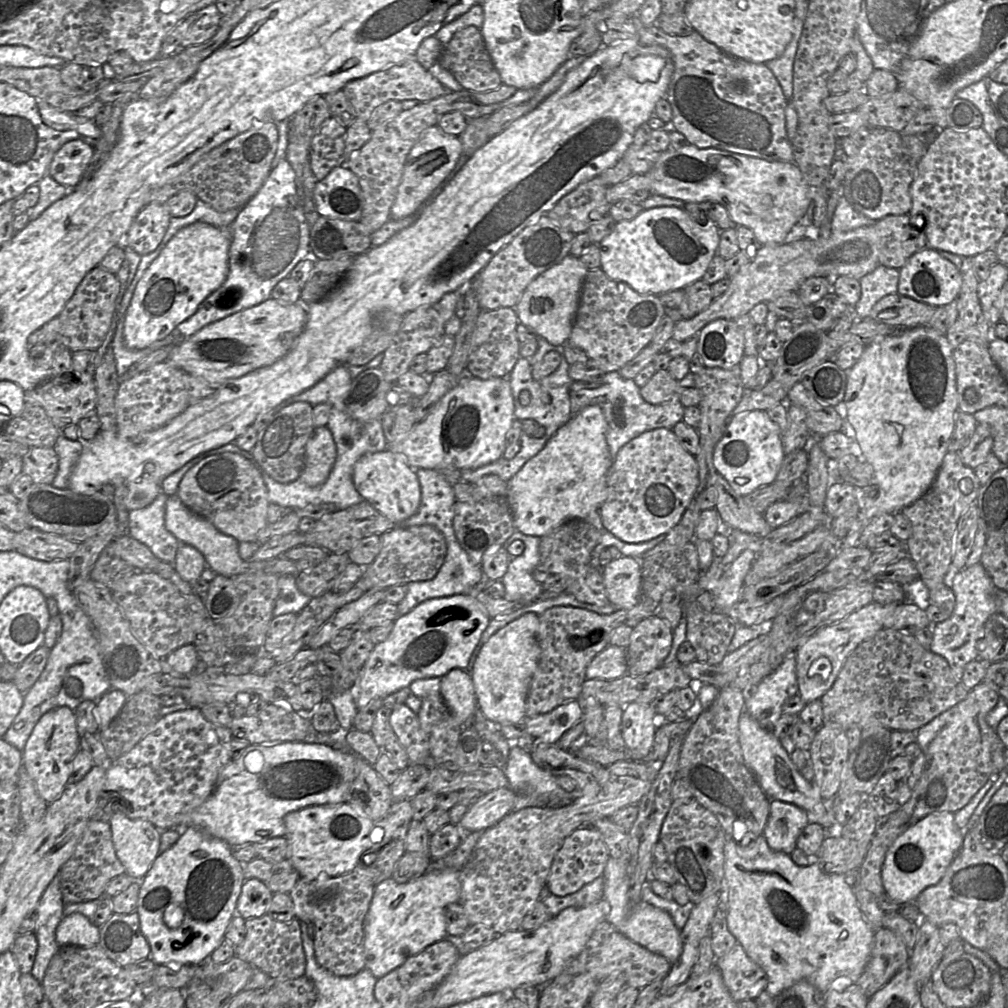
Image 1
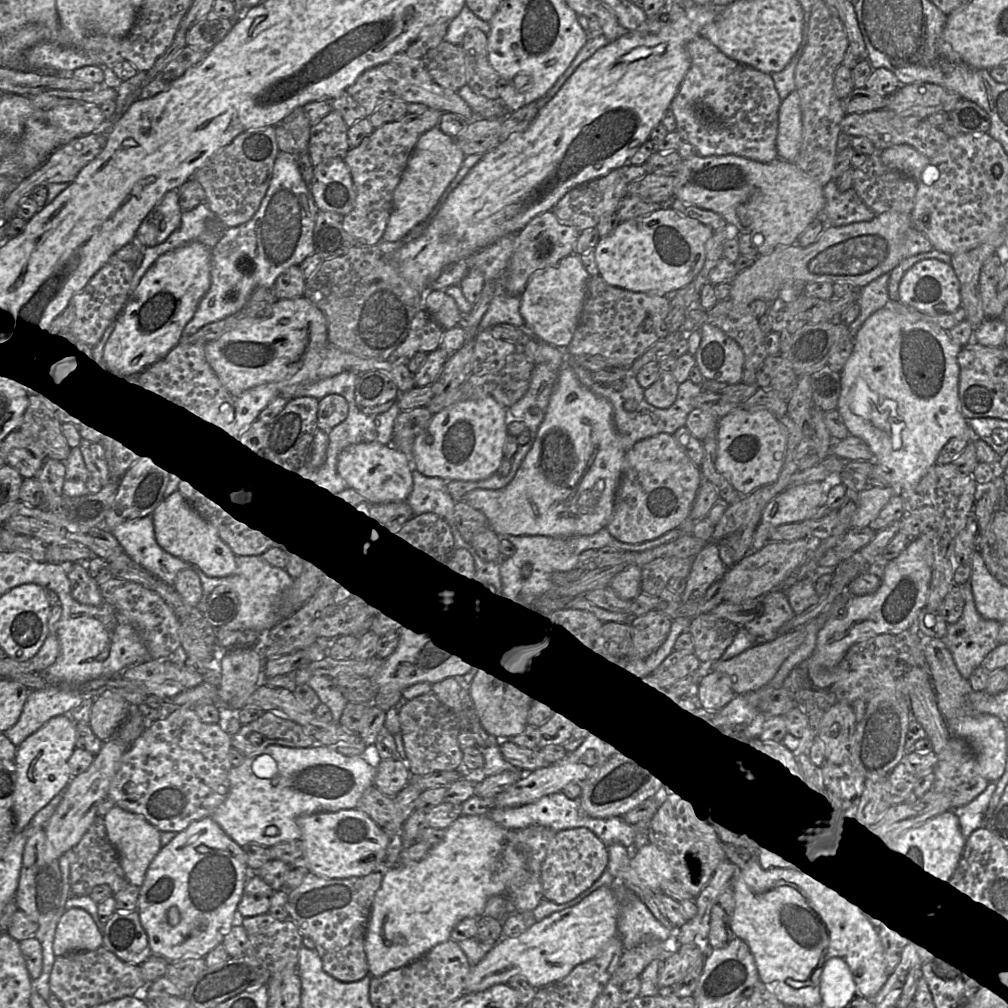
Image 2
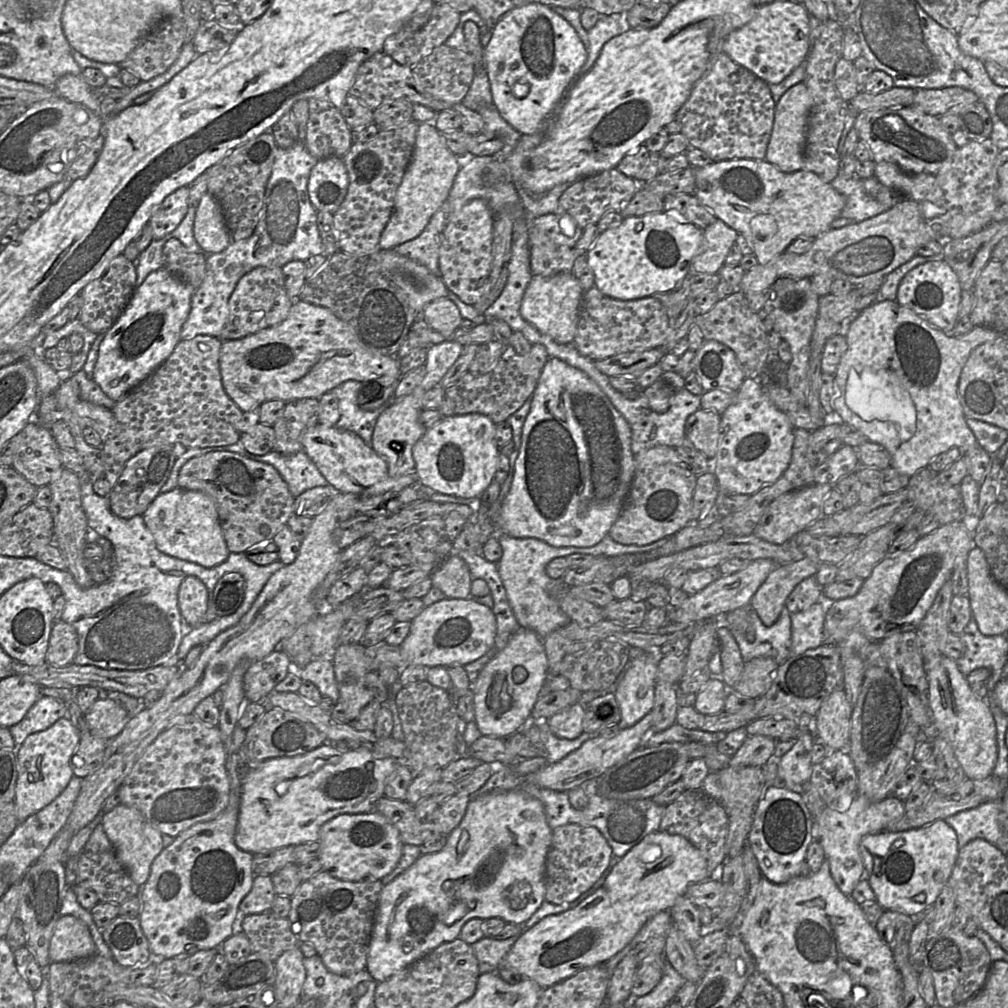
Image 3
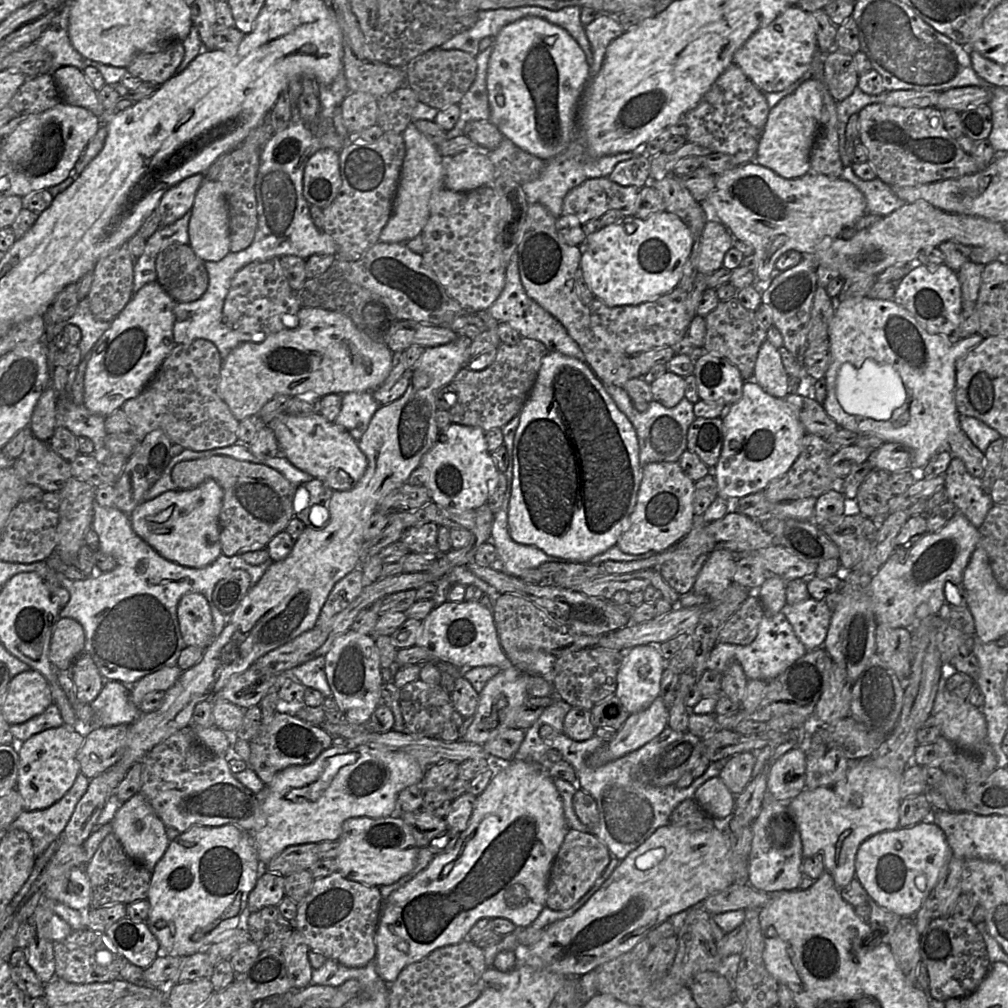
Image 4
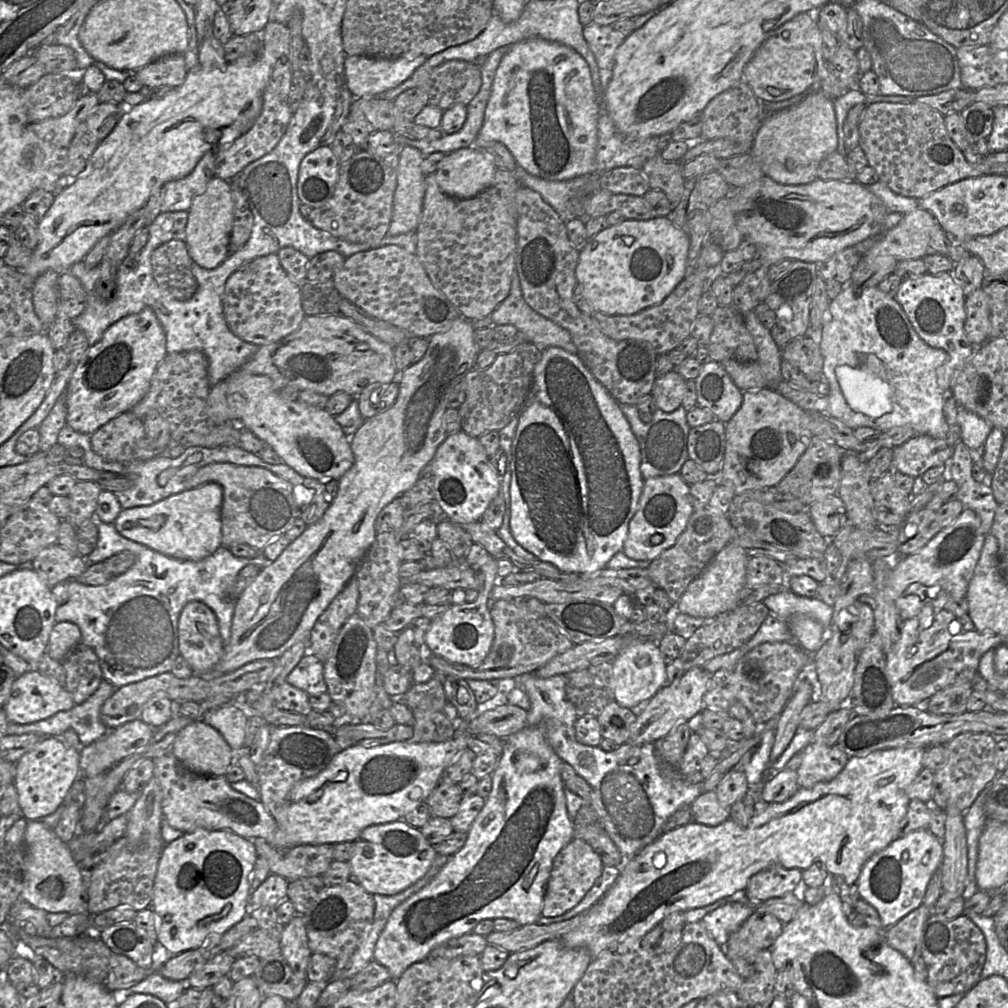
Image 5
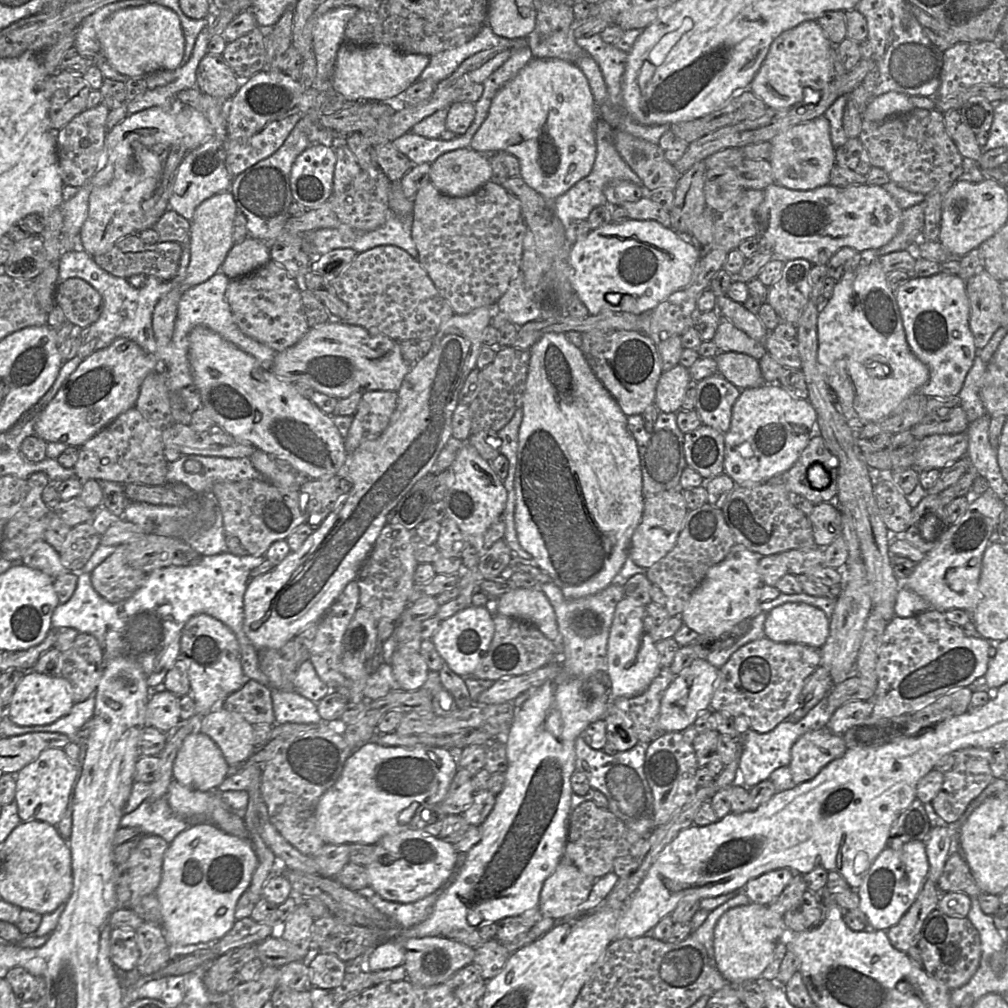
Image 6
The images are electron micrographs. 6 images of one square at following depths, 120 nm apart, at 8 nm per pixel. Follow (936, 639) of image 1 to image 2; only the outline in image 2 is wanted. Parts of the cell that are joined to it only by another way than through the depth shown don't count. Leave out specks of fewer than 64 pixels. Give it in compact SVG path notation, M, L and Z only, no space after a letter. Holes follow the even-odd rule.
M970 579L959 585L965 600L962 617L954 624L947 625L947 634L942 639L943 643L950 651L956 668L961 676L969 680L973 671L979 667L986 656L998 645L998 633L1000 622L983 618L977 611L972 592Z

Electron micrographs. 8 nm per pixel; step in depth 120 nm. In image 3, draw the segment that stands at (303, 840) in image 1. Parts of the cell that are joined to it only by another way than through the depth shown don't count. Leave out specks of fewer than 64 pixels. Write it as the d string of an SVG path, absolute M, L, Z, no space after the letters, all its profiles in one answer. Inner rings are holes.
M367 813L340 814L322 825L319 831L319 861L322 871L347 881L365 879L382 880L398 864L403 842L398 829L382 814Z

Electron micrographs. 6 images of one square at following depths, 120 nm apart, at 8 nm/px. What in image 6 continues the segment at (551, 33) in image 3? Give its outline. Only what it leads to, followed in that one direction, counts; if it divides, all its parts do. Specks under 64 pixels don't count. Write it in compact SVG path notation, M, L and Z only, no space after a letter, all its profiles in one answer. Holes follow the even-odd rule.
M533 58L497 92L470 148L482 154L506 152L515 156L526 184L552 203L591 172L597 119L588 80L577 64Z

